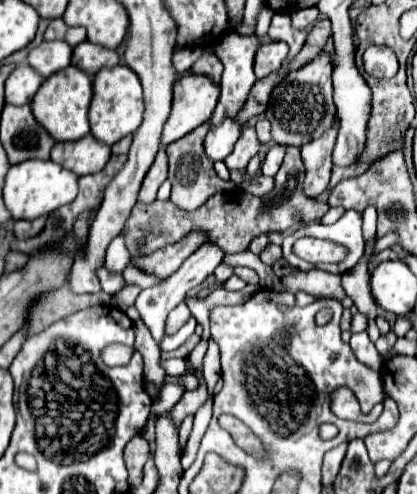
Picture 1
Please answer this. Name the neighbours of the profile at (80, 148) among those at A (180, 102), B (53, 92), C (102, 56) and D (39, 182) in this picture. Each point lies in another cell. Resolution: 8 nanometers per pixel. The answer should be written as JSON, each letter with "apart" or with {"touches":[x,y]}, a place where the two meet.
{"A":"apart","B":{"touches":[74,139]},"C":"apart","D":{"touches":[64,167]}}

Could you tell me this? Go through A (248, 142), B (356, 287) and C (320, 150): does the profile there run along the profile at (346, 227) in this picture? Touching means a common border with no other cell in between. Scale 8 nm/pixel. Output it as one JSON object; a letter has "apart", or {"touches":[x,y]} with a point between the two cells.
{"A":"apart","B":{"touches":[357,262]},"C":"apart"}

